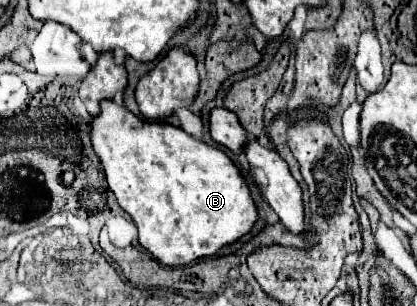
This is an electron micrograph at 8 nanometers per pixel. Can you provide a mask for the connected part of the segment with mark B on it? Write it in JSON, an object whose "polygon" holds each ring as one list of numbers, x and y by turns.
{"polygon":[[113,51,99,53,97,63,89,69,85,79,81,81,79,97,85,103,87,111,95,115,91,121,91,145,97,157,101,159,109,189,115,193,119,205,131,215,131,219,139,229,139,243,161,265,177,267,187,265,199,257,215,255,227,243,233,243,245,233,249,233,257,219,257,209,251,199,249,187,241,177,239,169,233,165,233,161,221,149,207,145,199,139,193,139,181,127,175,127,171,123,147,121,131,113,125,105,117,105,113,97,117,91,123,91,125,85,127,85,127,71,123,65,115,63]]}

